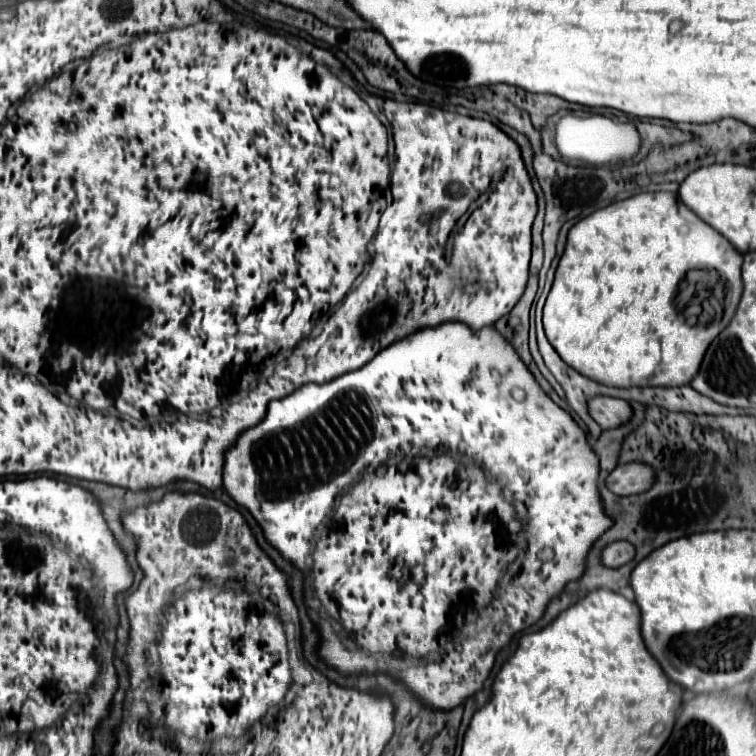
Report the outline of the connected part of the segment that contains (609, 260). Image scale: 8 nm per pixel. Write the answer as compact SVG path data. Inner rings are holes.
M643 192L643 194L631 196L631 198L621 200L621 202L613 202L607 208L601 208L601 210L593 212L591 216L579 220L569 230L567 246L565 246L565 252L563 252L563 256L559 260L557 270L555 270L555 280L553 280L551 292L549 292L545 308L543 308L543 328L545 328L547 340L551 340L551 346L559 352L559 356L563 356L565 364L575 368L577 372L581 372L589 380L595 380L595 382L605 384L605 386L615 386L615 388L637 386L637 388L643 388L643 386L679 386L679 384L689 384L695 378L709 344L727 328L727 324L735 316L735 310L737 310L737 304L739 304L741 292L743 292L741 262L743 262L743 254L739 254L717 230L713 230L699 216L695 216L691 210L687 210L687 206L683 206L679 196L673 194L673 192ZM691 270L715 270L725 280L719 286L719 296L707 292L705 302L695 304L695 306L701 306L701 308L695 308L695 312L693 312L695 324L689 324L689 318L687 318L689 312L685 312L683 306L677 302L679 286L681 286L681 282L685 280L685 276Z

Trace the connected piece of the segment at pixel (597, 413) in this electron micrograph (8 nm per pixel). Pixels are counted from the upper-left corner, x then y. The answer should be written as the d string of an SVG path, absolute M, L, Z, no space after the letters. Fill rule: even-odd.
M595 396L589 400L589 414L603 430L613 430L613 428L619 428L621 424L629 422L633 410L631 410L629 402L625 402L625 400Z

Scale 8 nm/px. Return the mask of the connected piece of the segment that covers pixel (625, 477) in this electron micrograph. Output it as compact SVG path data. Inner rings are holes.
M643 462L621 464L607 478L607 486L611 488L611 492L619 496L647 492L653 486L653 482L655 482L655 472L649 464L643 464Z

